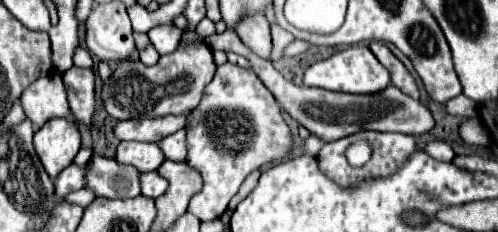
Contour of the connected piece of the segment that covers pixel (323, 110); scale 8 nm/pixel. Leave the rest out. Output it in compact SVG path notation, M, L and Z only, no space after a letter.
M227 29L223 35L213 35L205 39L211 49L223 49L243 55L257 77L263 81L263 85L273 93L273 97L279 101L279 105L295 119L299 125L309 129L311 135L327 141L337 141L341 137L353 135L357 131L393 131L393 133L407 133L407 135L423 135L435 127L435 119L431 111L417 99L411 99L409 95L401 93L397 87L387 87L381 93L375 95L343 95L335 91L323 91L323 89L309 89L309 87L297 87L283 79L279 71L273 69L273 65L261 57L257 57L251 49L247 49L245 43L241 43L239 35L233 29Z

